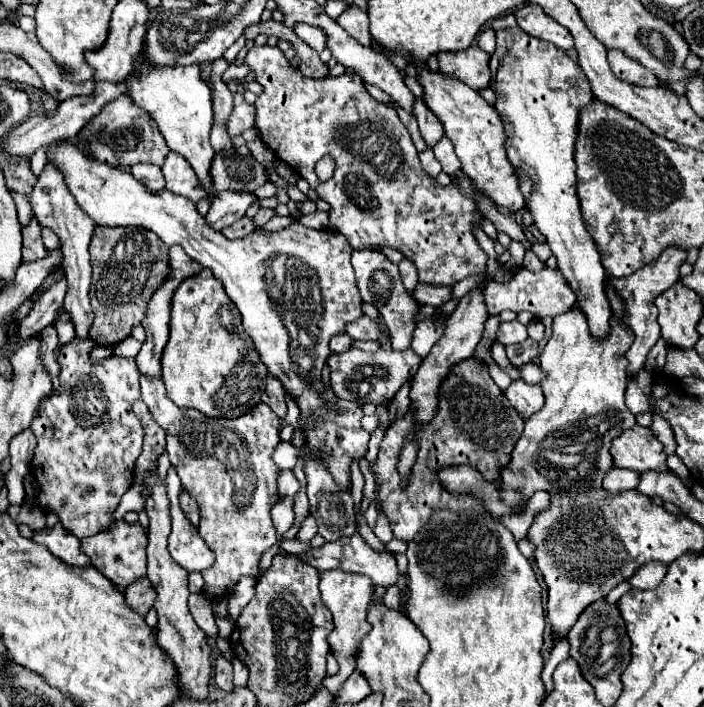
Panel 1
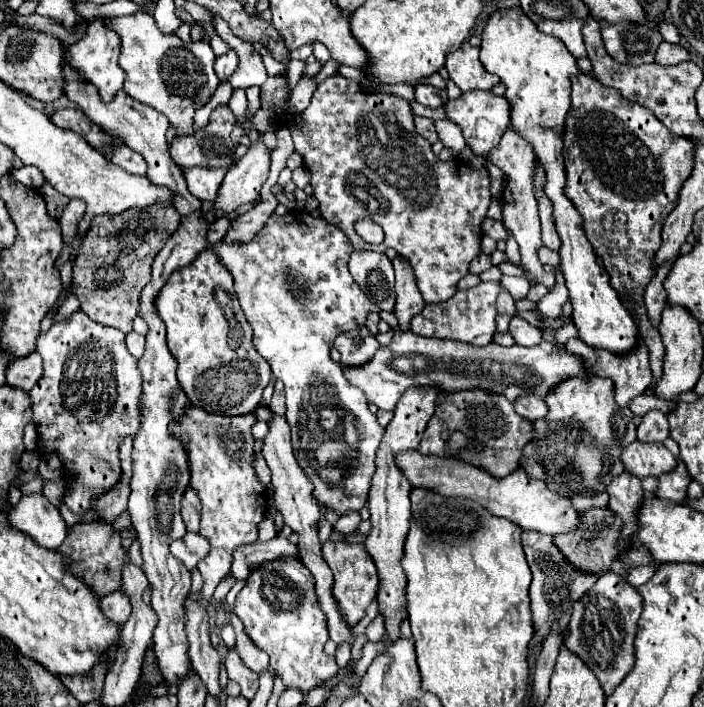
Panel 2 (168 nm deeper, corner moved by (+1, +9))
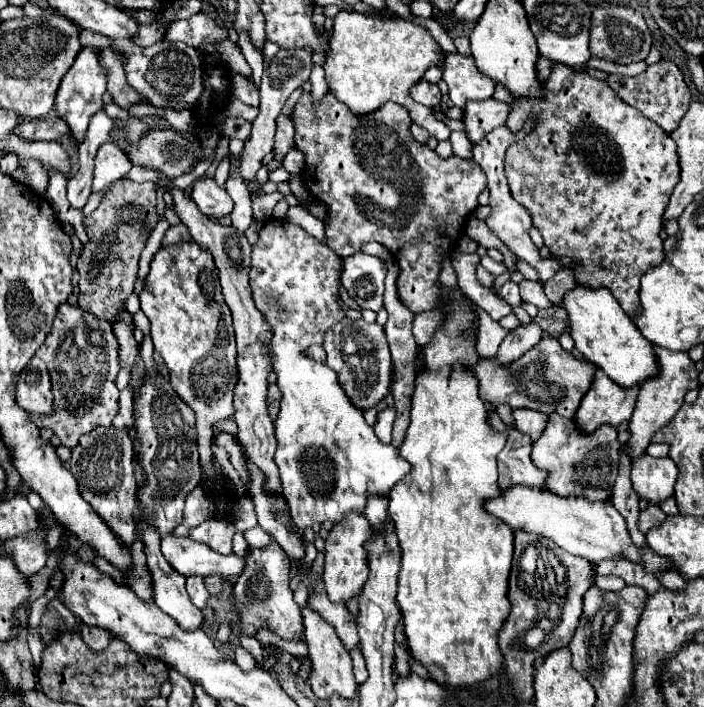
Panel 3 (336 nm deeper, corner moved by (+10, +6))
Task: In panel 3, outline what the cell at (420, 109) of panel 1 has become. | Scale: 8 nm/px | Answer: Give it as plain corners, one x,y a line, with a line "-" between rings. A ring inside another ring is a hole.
425,79
419,81
417,85
413,85
411,89
411,97
421,103
421,105
427,105
427,107
437,107
441,101
437,101
437,85
433,83
427,83

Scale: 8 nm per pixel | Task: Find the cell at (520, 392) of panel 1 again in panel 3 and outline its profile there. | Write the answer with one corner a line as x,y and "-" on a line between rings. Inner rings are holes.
513,409
513,419
515,419
515,427
521,433
527,433
533,441
541,437
547,425
547,415
541,411
533,411
533,409

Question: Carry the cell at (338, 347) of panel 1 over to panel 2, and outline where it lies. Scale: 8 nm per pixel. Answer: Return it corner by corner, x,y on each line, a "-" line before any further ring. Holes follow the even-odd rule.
358,326
350,332
342,332
334,340
334,348
340,352
342,366
364,366
382,346
366,326

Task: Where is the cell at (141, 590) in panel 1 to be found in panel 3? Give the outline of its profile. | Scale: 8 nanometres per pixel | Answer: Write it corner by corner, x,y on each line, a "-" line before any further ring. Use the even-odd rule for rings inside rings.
83,625
81,627
81,637
85,639
85,643
93,649
93,651
101,651
109,645
111,635
107,629
103,627
91,627
91,625

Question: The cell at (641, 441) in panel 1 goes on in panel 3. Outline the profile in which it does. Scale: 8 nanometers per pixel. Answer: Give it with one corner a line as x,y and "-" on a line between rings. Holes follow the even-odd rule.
647,453
635,457
631,467
631,483
639,497
661,503
673,495
677,465
671,457
651,457

